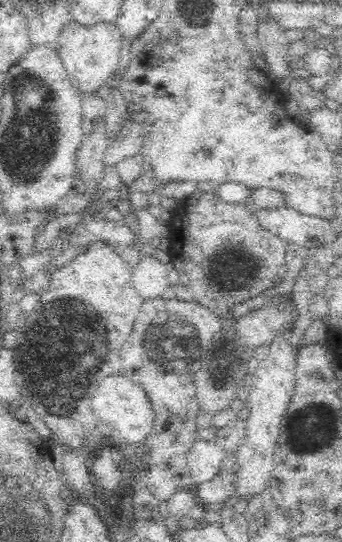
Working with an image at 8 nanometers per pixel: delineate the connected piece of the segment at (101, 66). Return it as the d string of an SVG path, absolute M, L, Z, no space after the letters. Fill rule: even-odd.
M73 21L67 22L65 28L58 35L58 54L61 54L63 66L67 68L67 76L79 94L93 94L99 86L106 84L111 74L120 72L119 58L123 51L123 40L115 22L97 23L84 27Z

